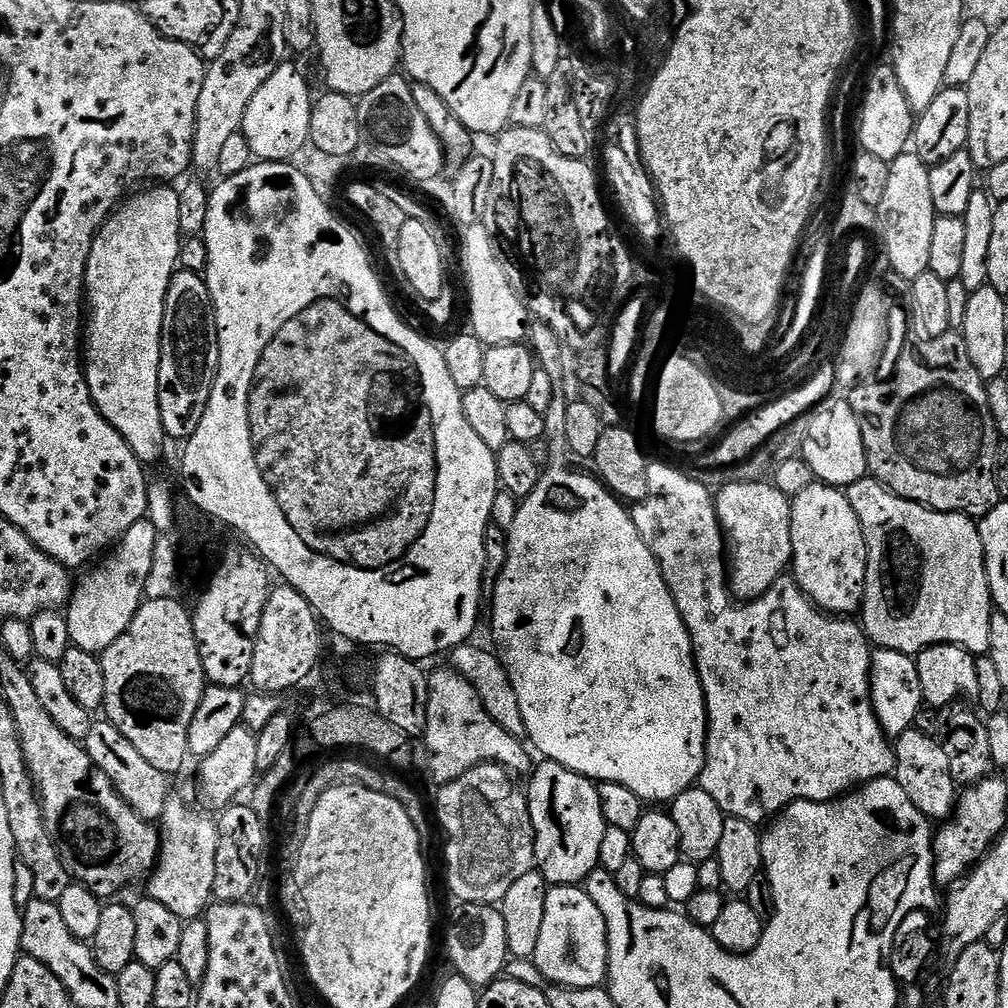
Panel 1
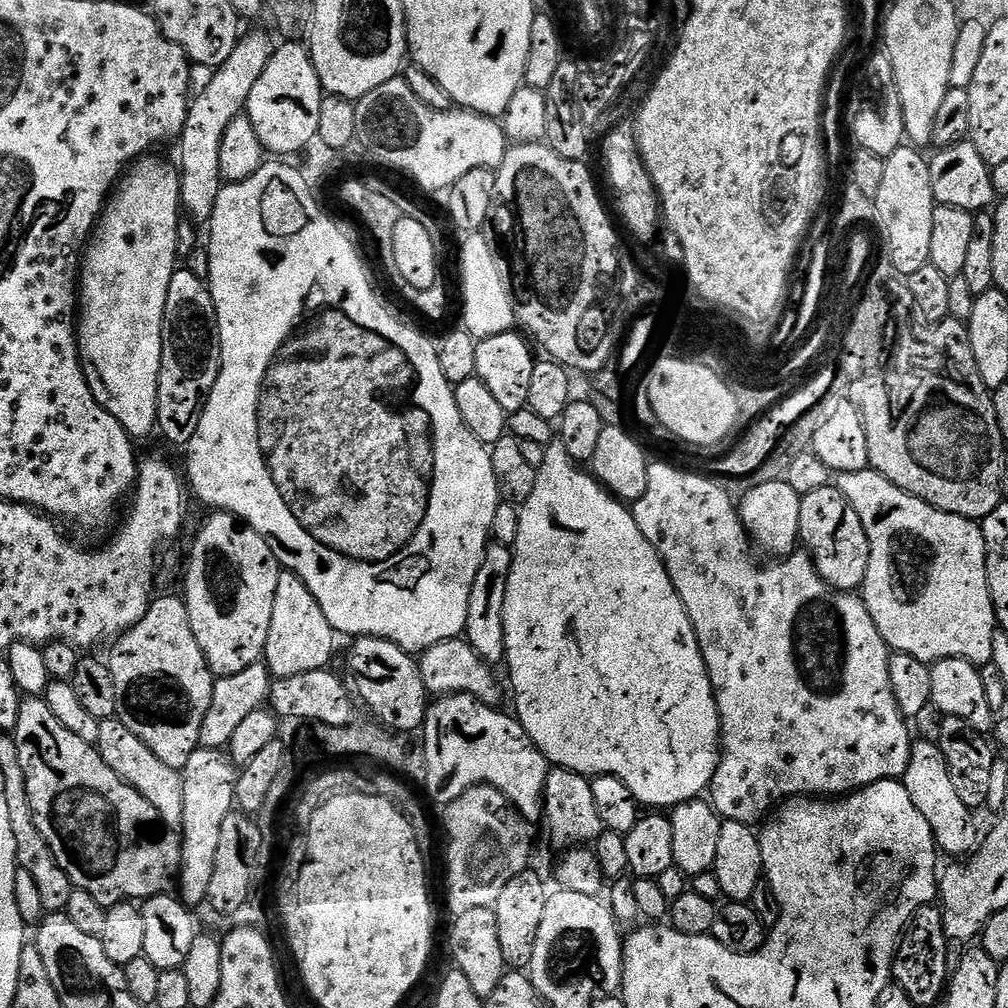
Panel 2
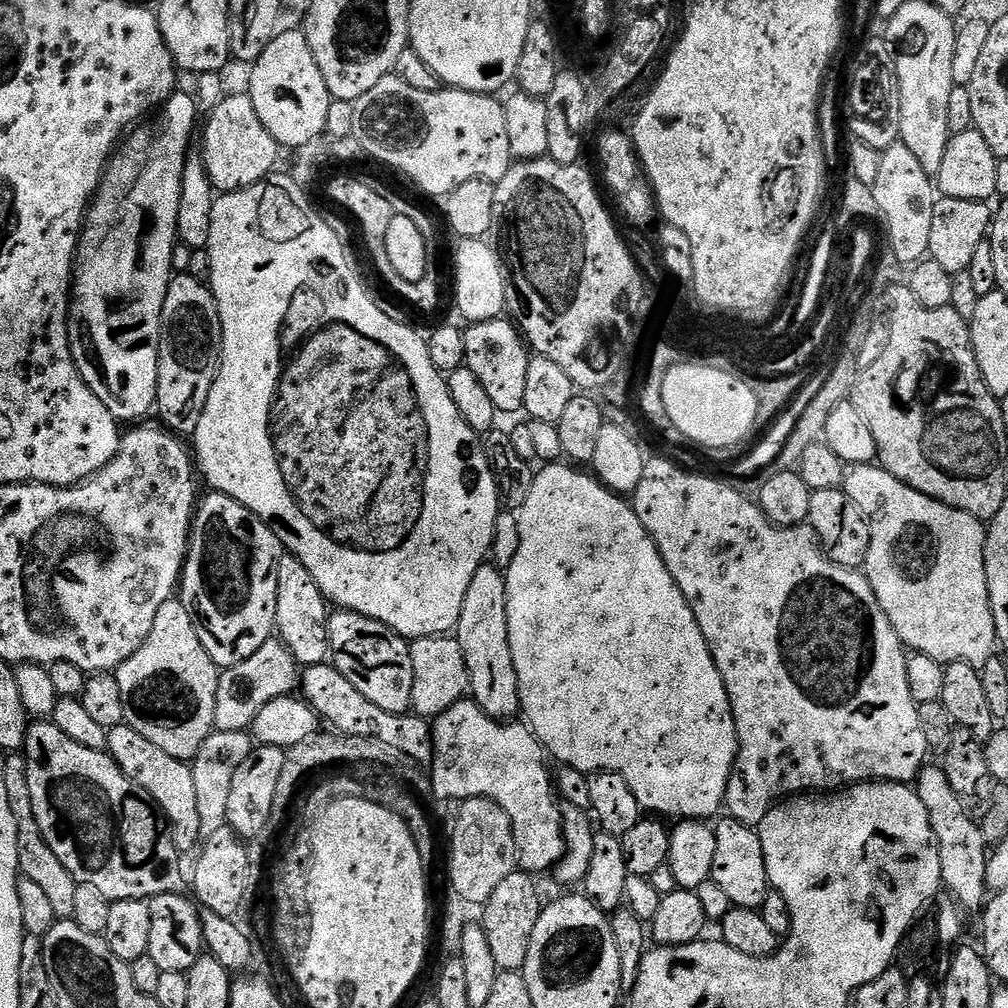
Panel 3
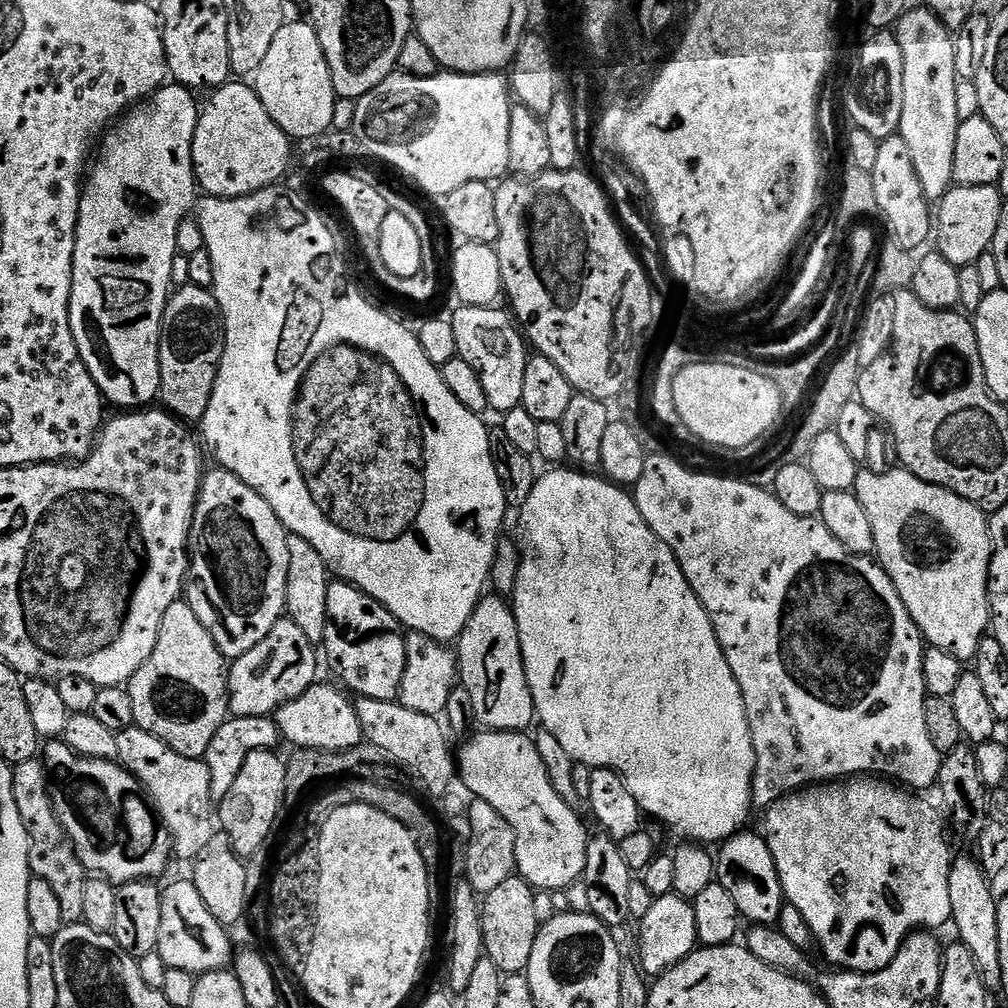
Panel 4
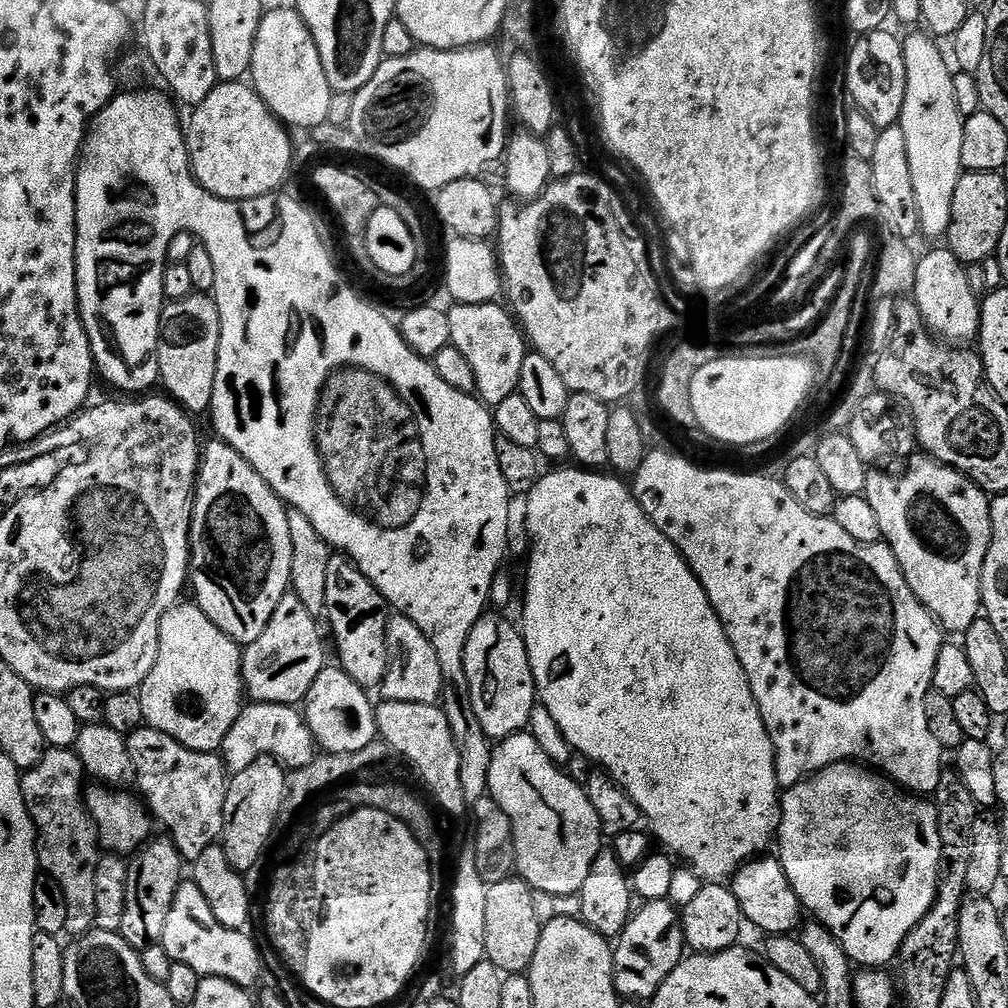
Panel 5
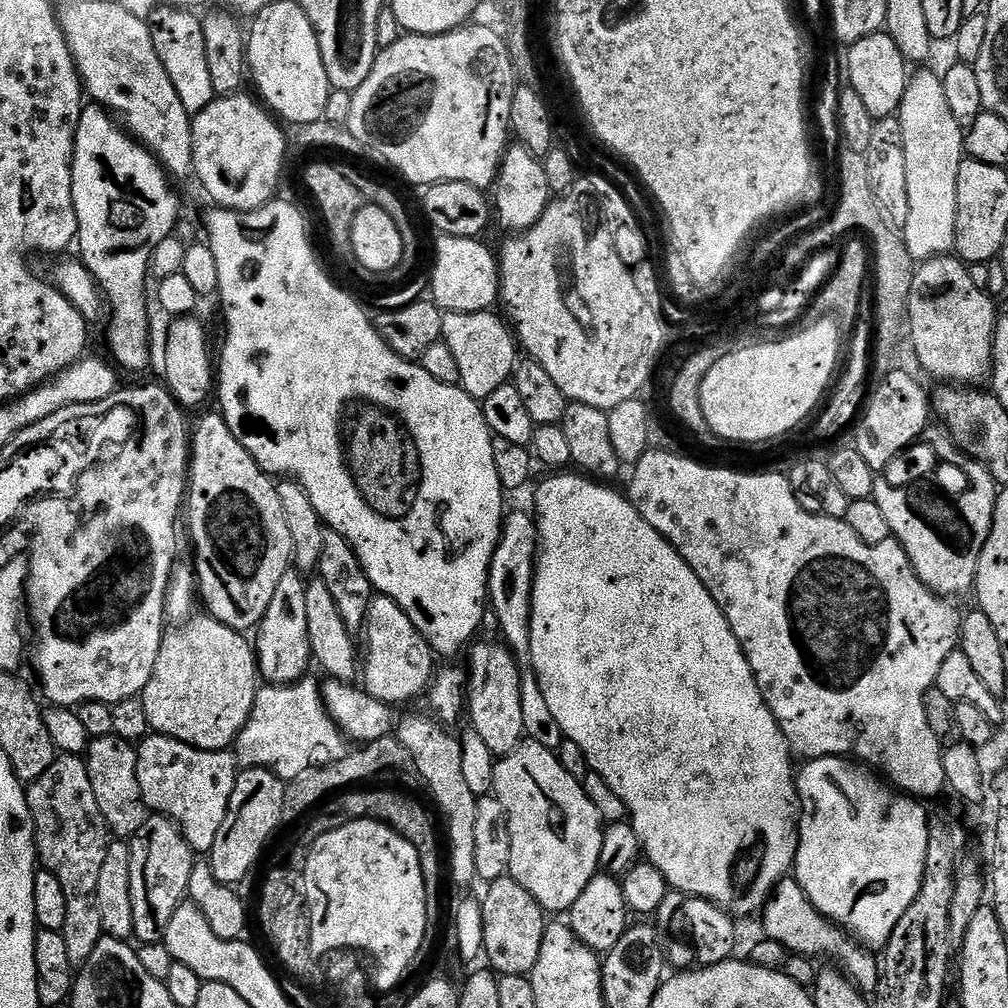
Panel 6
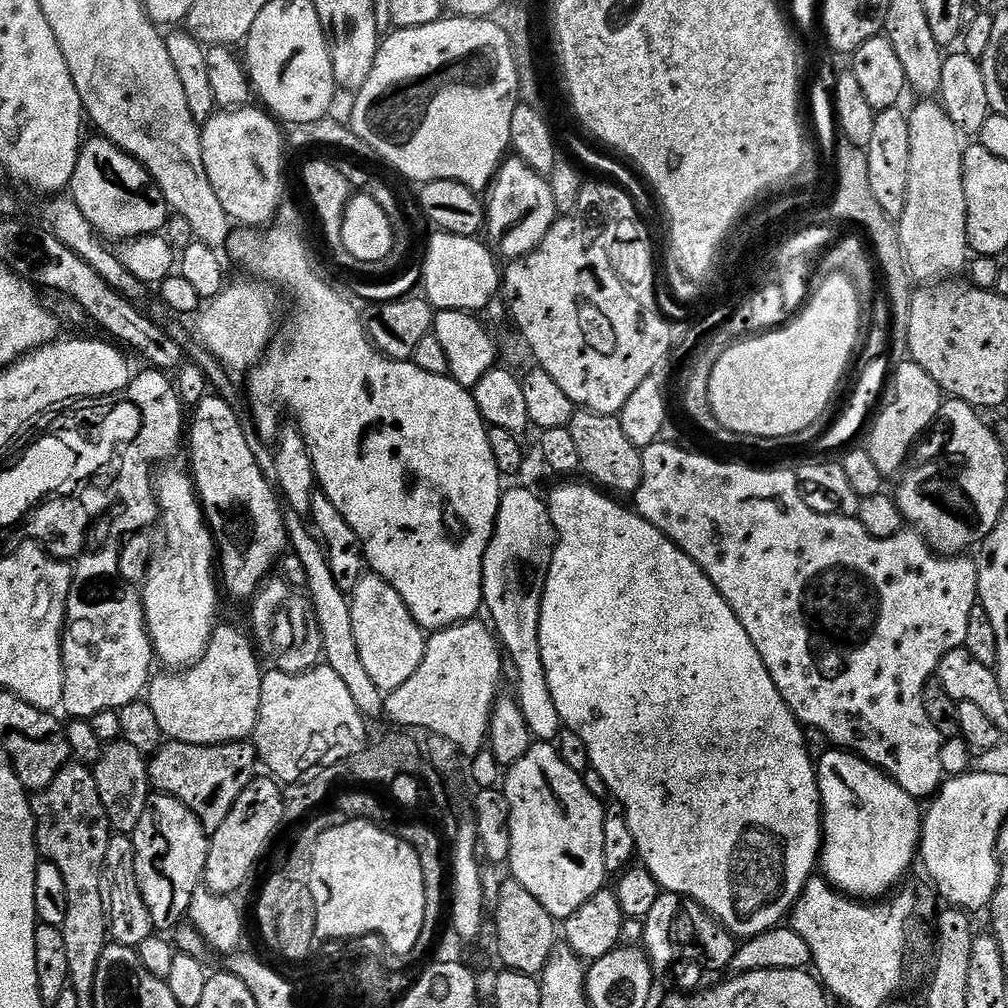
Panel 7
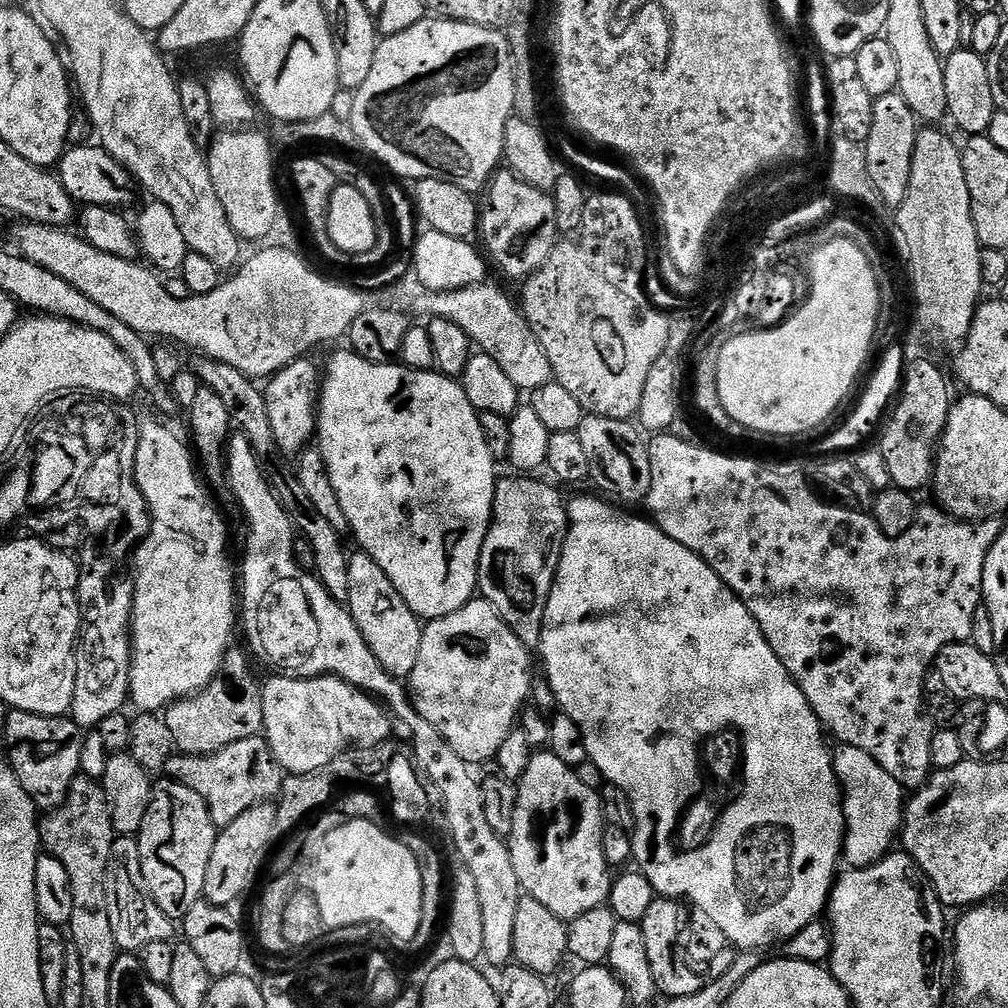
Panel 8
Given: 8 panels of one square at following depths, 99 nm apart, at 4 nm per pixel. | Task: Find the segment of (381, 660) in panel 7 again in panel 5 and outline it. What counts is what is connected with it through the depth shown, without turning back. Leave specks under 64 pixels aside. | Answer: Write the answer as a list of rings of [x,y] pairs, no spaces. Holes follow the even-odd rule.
[[[399,614],[389,615],[386,650],[388,665],[382,685],[383,699],[394,702],[437,703],[442,694],[442,666],[438,662],[438,654],[434,654],[434,646],[430,646],[426,634],[422,634],[422,630],[418,630],[418,626],[410,622],[410,618]]]

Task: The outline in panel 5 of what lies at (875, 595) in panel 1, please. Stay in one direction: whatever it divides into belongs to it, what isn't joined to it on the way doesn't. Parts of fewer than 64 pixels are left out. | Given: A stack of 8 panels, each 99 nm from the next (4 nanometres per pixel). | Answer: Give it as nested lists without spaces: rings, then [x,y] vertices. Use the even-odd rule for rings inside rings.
[[[920,454],[901,476],[883,476],[876,470],[869,471],[862,495],[868,499],[874,514],[878,516],[883,543],[888,545],[898,560],[898,566],[918,602],[926,606],[945,633],[963,634],[982,612],[980,579],[992,537],[989,493],[984,492],[973,480],[967,480],[961,472],[938,463],[927,454]]]

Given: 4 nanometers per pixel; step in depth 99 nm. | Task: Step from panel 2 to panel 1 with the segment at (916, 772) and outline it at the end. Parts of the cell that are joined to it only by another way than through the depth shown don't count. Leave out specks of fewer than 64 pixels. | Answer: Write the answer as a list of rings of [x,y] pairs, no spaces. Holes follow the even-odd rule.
[[[912,727],[906,734],[895,737],[896,771],[894,778],[902,790],[906,790],[906,798],[918,806],[918,810],[929,821],[944,822],[951,817],[958,803],[958,786],[950,774],[950,761],[946,758],[946,750],[942,750],[939,739],[927,736]]]

